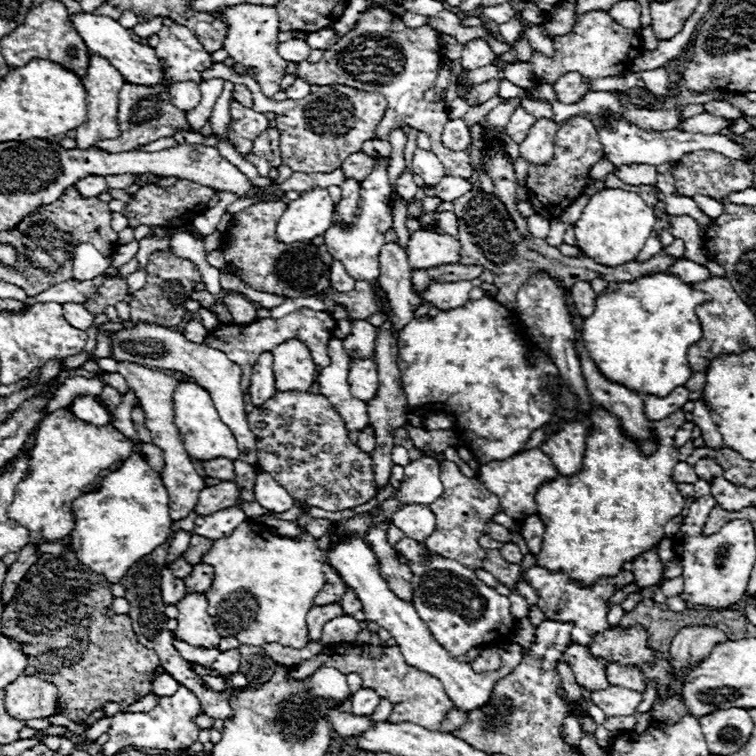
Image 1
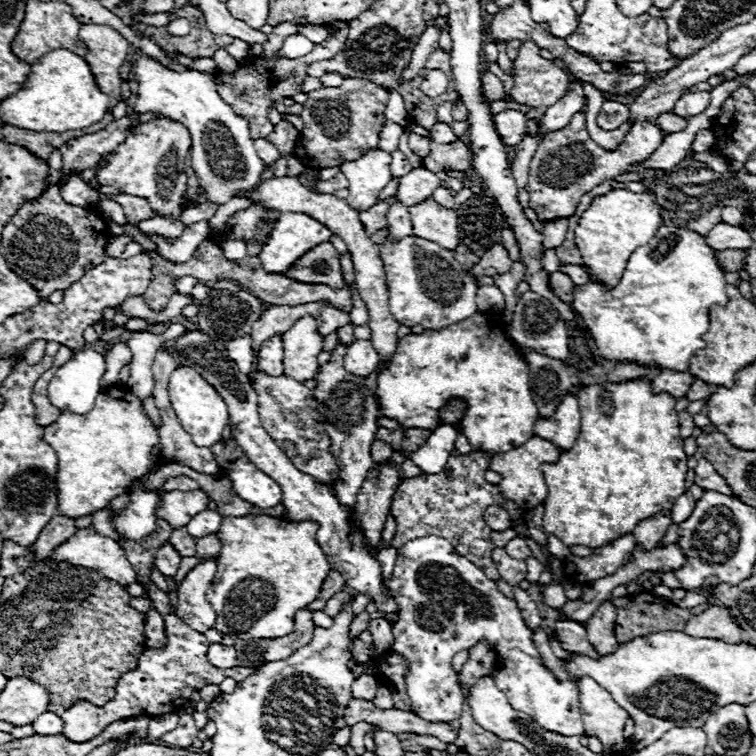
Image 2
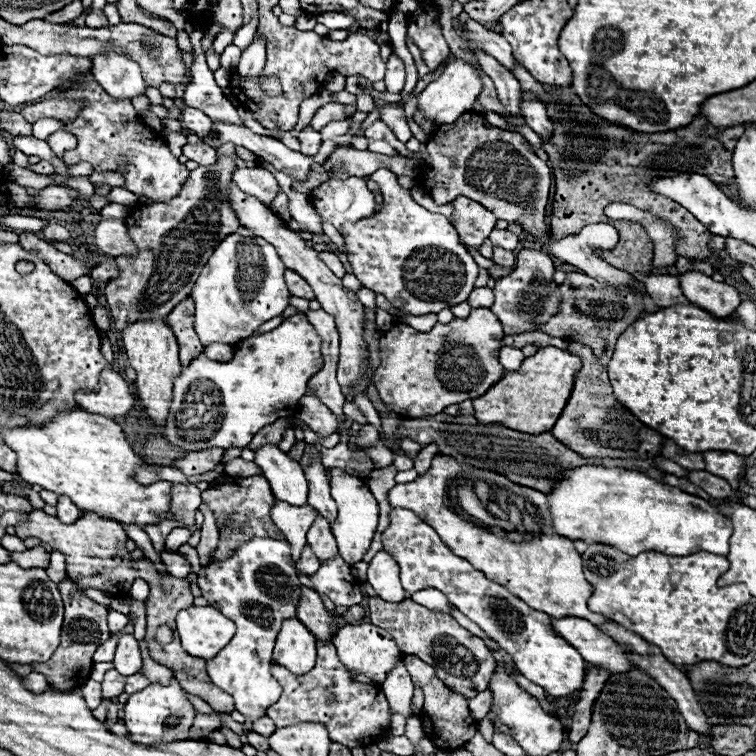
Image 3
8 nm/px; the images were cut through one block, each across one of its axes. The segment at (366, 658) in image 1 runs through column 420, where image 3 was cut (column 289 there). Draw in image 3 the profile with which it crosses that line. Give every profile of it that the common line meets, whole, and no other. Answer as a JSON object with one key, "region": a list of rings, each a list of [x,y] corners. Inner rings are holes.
{"region":[[[318,642],[318,660],[308,674],[294,676],[278,664],[272,664],[272,674],[282,684],[284,692],[280,700],[266,710],[266,716],[272,718],[278,728],[300,722],[316,722],[328,728],[332,742],[344,744],[348,748],[358,748],[376,742],[378,736],[386,734],[390,726],[392,714],[380,686],[352,680],[350,672],[340,664],[332,642]],[[330,698],[334,700],[330,702]]]}

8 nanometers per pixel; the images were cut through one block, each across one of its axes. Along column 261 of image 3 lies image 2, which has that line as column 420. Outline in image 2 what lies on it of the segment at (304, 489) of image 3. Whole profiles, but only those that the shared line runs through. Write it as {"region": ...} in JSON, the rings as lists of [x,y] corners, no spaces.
{"region":[[[442,424],[438,426],[430,438],[420,446],[410,458],[414,460],[416,466],[420,466],[422,474],[434,474],[440,472],[446,462],[450,452],[454,450],[454,442],[458,438],[458,428],[454,424]]]}

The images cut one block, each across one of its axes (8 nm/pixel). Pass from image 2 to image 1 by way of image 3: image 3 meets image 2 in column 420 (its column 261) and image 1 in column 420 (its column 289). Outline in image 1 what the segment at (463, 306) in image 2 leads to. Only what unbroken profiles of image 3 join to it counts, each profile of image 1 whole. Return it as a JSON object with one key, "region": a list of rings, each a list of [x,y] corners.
{"region":[[[432,280],[424,292],[416,292],[422,304],[430,304],[442,312],[462,308],[470,298],[472,284],[470,282],[438,282]]]}

